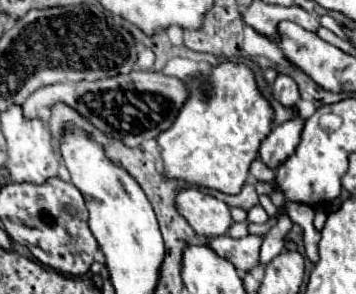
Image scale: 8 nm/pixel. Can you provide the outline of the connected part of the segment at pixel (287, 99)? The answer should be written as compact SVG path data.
M279 74L273 82L273 94L283 106L295 106L299 100L299 86L289 74Z

